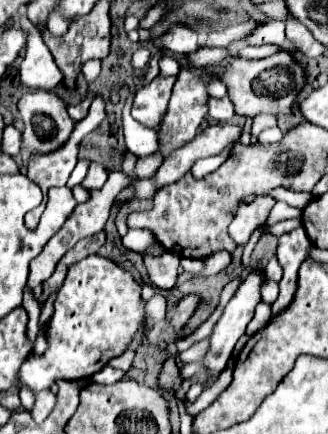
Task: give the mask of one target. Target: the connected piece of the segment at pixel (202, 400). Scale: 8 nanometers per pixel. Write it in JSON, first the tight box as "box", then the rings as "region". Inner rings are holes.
{"box":[186,369,232,417],"region":[[[232,369],[223,371],[212,387],[205,388],[193,403],[186,404],[186,412],[193,417],[198,415],[218,398],[218,396],[229,386],[232,378]]]}

